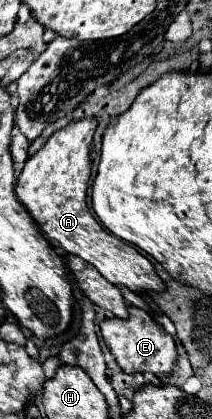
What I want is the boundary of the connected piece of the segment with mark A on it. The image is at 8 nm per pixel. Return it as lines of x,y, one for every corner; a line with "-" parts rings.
84,117
54,131
46,145
26,161
24,171
18,177
16,195
32,213
34,221
52,247
60,247
66,253
88,261
116,287
128,287
134,293
164,291
164,281
156,275
154,265
132,245
108,233
86,207
86,191
90,181
90,147
96,127
96,117

